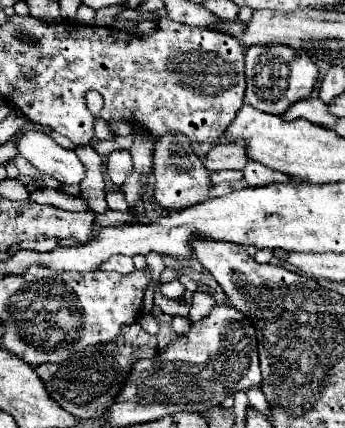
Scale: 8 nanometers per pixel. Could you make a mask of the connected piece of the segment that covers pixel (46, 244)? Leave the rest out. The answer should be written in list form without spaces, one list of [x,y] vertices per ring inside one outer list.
[[[44,239],[41,241],[23,241],[22,248],[38,252],[52,251],[58,245],[59,239]]]

